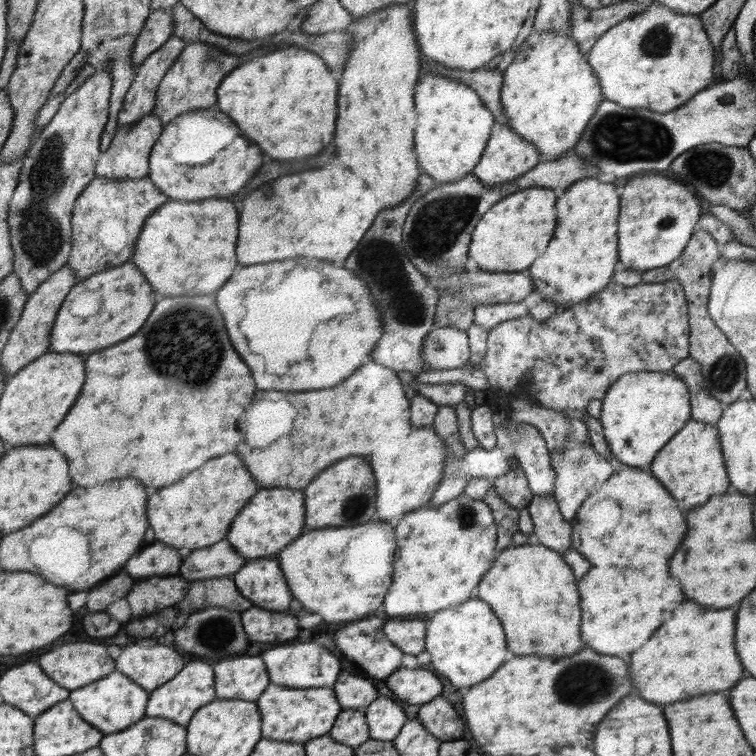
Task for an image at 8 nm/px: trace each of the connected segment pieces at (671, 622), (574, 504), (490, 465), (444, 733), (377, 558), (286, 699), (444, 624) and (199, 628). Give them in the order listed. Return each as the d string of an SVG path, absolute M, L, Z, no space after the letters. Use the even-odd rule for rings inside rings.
M695 602L679 604L671 618L665 620L645 642L643 648L631 654L631 678L639 690L639 696L647 702L669 704L689 696L697 696L703 692L717 692L731 688L743 674L737 652L733 648L733 632L735 632L735 614L731 610L707 610L697 606Z
M573 435L567 438L567 442L561 446L561 450L555 448L549 452L549 465L553 467L556 475L552 496L558 500L559 514L568 523L575 518L575 512L581 502L615 472L609 462L605 458L601 458L601 455L597 454L590 444L577 442Z
M475 445L465 449L465 455L455 456L449 450L449 460L445 461L444 478L433 493L429 507L439 507L465 494L469 479L487 479L493 481L507 474L512 464L497 446L483 450Z
M435 698L429 704L421 705L416 718L442 741L455 741L465 736L465 718L447 698Z
M367 522L353 528L303 534L279 554L279 562L289 578L293 596L307 610L321 614L327 622L351 622L383 606L393 578L395 552L395 530L387 522Z
M271 683L257 700L261 717L265 718L263 736L273 740L293 740L307 744L314 738L330 734L337 718L345 709L336 690L329 687L294 689Z
M469 600L465 606L439 610L430 620L427 650L433 656L429 667L447 676L445 679L449 680L449 684L455 684L459 688L479 684L505 662L507 648L503 630L485 602Z
M209 607L207 610L193 613L174 632L174 645L186 654L195 654L195 656L203 656L213 660L211 663L217 663L227 656L233 657L243 652L249 644L247 633L243 628L242 613L229 610L223 607Z

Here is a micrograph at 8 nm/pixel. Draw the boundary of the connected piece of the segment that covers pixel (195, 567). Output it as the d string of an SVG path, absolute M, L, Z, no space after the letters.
M225 540L225 542L217 542L217 546L209 546L205 550L195 550L193 554L189 555L184 559L181 565L180 575L185 577L188 581L204 581L205 579L212 579L215 577L232 577L234 576L239 568L245 566L245 560L243 556L237 554L237 550Z

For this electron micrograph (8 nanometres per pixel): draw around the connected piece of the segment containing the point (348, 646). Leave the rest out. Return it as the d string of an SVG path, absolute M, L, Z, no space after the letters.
M381 618L361 620L361 622L355 622L355 624L349 624L347 630L345 628L339 630L339 634L335 636L335 643L342 656L362 667L364 672L371 678L386 680L403 666L405 651L397 648L396 643L385 633Z

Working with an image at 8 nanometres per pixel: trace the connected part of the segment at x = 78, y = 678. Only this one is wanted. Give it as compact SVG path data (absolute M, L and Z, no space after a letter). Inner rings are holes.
M71 642L71 644L59 646L57 650L43 654L39 662L41 662L45 674L49 674L49 678L53 678L55 682L61 682L61 686L65 686L71 691L91 685L91 682L95 682L95 680L100 681L101 678L109 676L116 670L116 659L109 656L107 648L101 644L91 644L91 642Z

